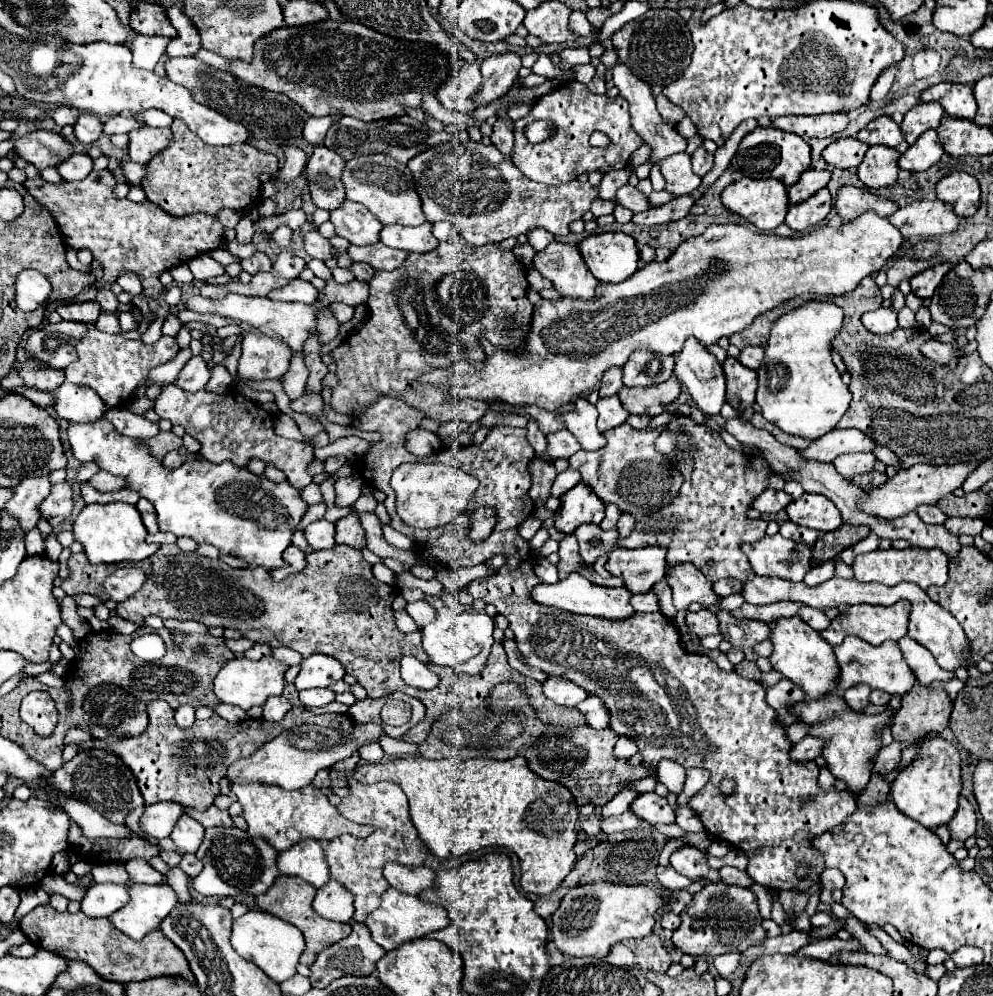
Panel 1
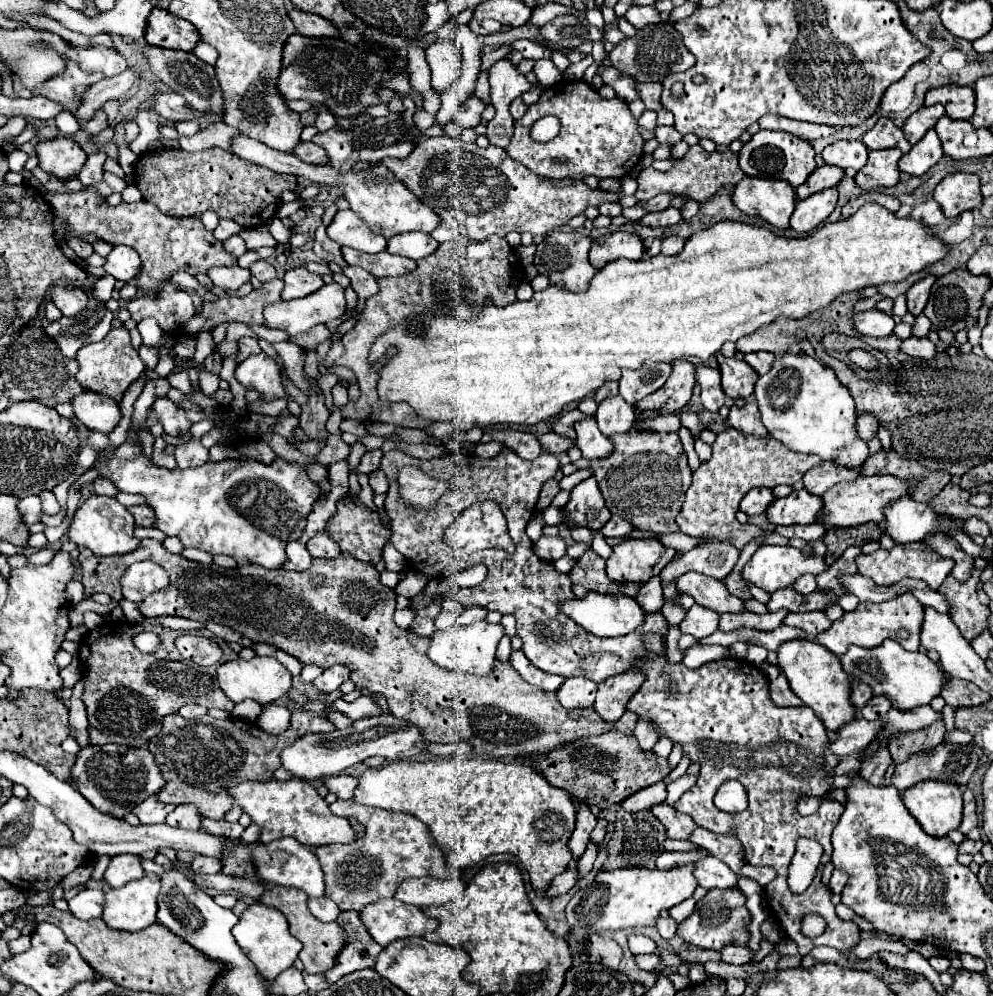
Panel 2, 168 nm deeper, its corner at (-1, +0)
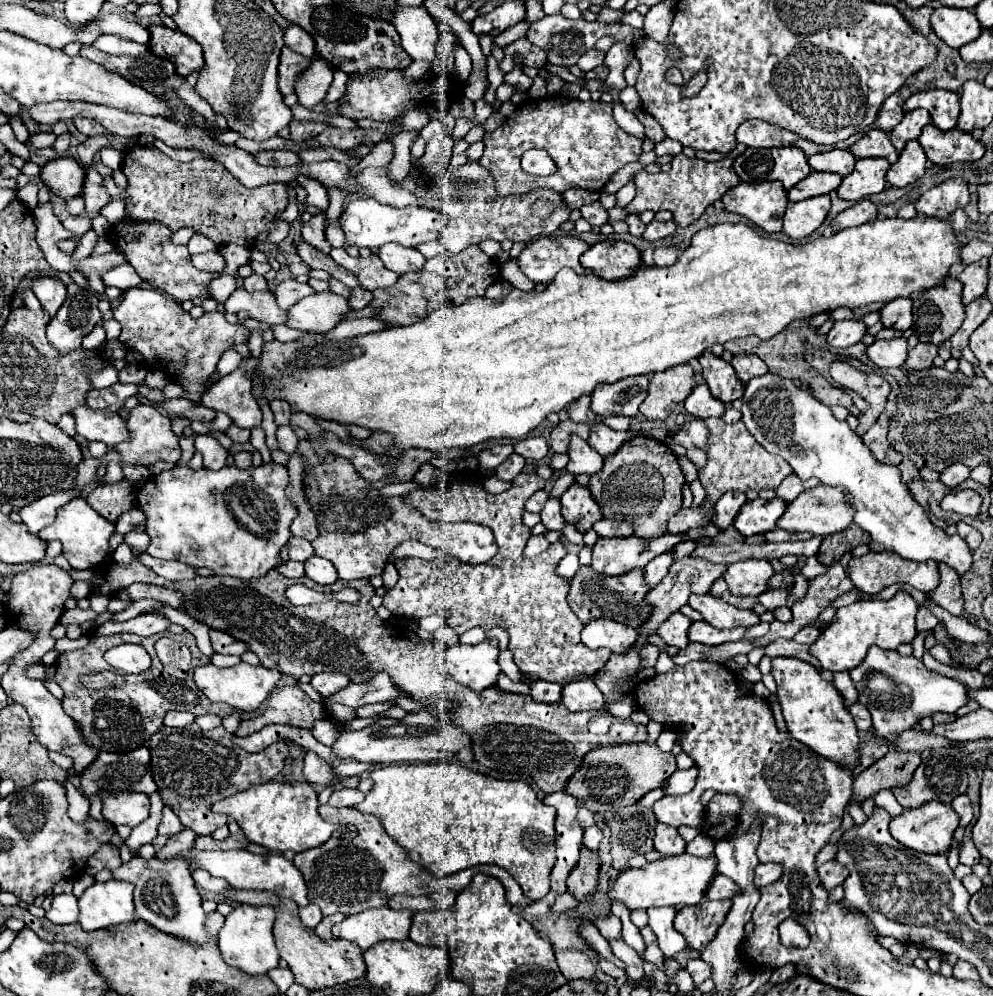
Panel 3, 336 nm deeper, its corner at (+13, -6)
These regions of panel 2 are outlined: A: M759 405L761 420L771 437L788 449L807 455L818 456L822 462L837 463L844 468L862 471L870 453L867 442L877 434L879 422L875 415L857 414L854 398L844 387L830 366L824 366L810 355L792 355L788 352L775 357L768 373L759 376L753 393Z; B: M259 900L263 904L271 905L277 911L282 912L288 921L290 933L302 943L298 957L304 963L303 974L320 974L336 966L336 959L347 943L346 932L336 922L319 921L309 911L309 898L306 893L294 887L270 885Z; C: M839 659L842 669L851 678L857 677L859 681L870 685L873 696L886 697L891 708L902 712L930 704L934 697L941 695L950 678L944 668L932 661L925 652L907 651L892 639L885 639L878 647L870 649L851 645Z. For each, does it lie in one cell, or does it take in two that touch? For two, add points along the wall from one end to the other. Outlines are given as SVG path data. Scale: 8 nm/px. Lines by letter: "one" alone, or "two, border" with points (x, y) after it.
A: two, border (858, 415), (856, 417), (856, 429), (858, 435), (866, 442)
B: one
C: one

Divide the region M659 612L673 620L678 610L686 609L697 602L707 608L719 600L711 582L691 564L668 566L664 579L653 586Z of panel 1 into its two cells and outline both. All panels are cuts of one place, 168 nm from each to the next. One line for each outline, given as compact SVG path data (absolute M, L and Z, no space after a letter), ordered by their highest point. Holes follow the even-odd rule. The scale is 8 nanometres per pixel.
M669 565L664 579L667 579L672 590L673 604L677 610L686 609L694 602L707 608L719 600L711 582L694 565Z
M662 579L653 586L652 592L655 592L657 596L659 612L667 617L669 620L673 620L677 613L677 608L673 604L672 590L669 587L667 579Z

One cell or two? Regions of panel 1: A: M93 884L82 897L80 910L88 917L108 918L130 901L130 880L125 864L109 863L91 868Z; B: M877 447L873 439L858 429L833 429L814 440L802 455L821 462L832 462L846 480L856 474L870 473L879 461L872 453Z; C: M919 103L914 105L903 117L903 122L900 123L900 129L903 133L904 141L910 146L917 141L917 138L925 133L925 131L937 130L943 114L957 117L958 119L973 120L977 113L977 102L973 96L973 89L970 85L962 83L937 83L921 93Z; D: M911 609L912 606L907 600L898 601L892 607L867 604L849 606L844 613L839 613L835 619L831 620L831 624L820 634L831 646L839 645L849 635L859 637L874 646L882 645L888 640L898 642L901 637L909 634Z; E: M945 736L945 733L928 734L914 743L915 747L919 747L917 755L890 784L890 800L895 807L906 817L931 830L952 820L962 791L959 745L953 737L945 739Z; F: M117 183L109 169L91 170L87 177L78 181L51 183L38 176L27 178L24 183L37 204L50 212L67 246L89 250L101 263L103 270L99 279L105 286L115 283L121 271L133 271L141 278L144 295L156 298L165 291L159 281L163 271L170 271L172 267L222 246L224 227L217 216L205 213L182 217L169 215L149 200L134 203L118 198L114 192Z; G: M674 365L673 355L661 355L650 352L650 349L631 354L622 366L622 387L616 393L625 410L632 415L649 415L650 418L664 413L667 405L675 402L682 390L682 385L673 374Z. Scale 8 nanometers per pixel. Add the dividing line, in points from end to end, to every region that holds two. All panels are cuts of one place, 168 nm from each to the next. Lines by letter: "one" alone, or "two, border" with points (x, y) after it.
A: two, border (129, 882), (117, 883), (107, 881), (93, 883)
B: two, border (871, 452), (845, 452), (836, 456), (831, 461)
C: two, border (921, 102), (935, 101), (940, 105), (944, 113)
D: one
E: one
F: one
G: two, border (673, 376), (663, 382), (651, 384), (648, 387), (622, 386)

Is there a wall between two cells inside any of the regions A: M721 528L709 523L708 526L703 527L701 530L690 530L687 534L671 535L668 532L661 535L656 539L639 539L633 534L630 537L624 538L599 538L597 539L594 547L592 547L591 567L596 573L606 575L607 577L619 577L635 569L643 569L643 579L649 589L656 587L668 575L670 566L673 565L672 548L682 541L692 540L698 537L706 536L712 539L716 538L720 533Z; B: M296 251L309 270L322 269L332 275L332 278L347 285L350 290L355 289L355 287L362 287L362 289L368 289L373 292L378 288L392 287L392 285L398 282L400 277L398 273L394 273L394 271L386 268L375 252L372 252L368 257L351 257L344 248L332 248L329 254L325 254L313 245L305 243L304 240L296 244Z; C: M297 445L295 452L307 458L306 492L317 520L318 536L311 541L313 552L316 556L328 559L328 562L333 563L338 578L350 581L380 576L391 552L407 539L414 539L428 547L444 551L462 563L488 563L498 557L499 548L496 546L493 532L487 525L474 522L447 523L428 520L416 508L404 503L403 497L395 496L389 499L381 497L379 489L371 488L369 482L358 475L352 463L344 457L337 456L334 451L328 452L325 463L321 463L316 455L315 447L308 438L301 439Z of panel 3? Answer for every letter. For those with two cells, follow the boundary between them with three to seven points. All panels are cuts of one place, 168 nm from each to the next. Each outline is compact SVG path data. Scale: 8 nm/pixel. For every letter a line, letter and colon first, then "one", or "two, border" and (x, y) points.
A: two, border (671, 551), (662, 552), (655, 556), (642, 568)
B: two, border (329, 253), (358, 280), (359, 286)
C: one

